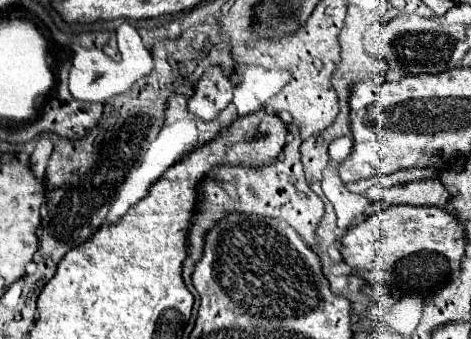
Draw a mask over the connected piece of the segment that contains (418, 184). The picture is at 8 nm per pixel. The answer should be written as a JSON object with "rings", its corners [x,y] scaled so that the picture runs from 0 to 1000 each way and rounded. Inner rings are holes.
{"rings":[[[932,525],[881,531],[864,543],[843,543],[826,560],[796,549],[775,566],[775,578],[809,596],[805,614],[826,614],[834,602],[873,602],[873,608],[949,608],[958,572]]]}

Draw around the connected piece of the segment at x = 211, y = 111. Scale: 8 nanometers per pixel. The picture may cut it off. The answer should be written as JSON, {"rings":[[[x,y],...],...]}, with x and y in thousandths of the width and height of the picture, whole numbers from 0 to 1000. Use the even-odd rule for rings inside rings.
{"rings":[[[448,195],[414,248],[414,271],[401,289],[401,324],[431,348],[452,354],[495,289],[495,242],[469,195]]]}

